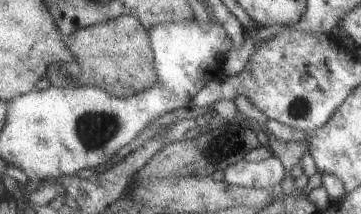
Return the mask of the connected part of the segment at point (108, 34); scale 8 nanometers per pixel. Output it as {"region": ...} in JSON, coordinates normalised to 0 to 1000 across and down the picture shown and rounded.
{"region":[[[332,75],[321,93],[233,131],[177,178],[183,215],[211,252],[227,318],[227,393],[255,393],[299,421],[327,458],[366,458],[432,402],[432,271],[416,196],[416,140],[377,75]]]}

